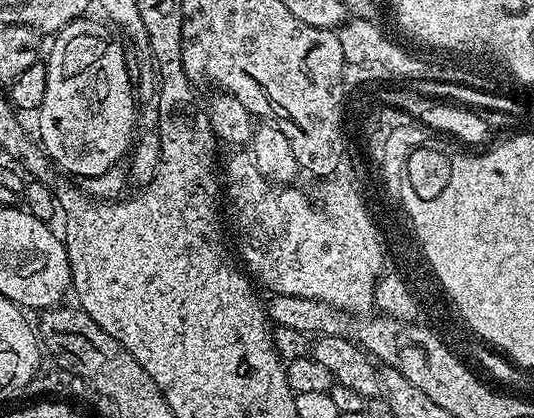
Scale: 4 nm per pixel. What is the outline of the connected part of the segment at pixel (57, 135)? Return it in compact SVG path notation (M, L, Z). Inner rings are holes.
M75 20L65 25L52 38L53 46L47 49L45 61L47 91L43 91L43 103L35 113L38 129L36 132L39 134L41 148L58 170L77 179L103 175L130 152L135 141L133 124L137 121L137 115L139 116L138 106L133 99L131 69L130 66L129 69L125 66L126 46L120 41L121 46L113 38L114 30L108 24L100 25L97 21L89 20Z

